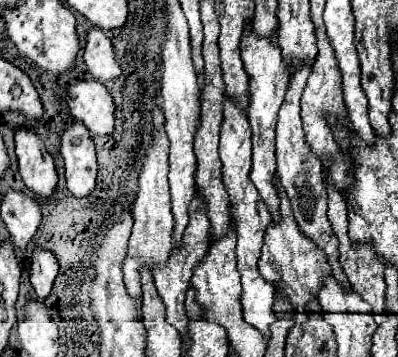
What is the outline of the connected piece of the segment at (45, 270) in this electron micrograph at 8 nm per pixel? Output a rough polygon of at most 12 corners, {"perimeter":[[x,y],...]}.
{"perimeter":[[35,249],[29,281],[45,299],[59,275],[57,259]]}

